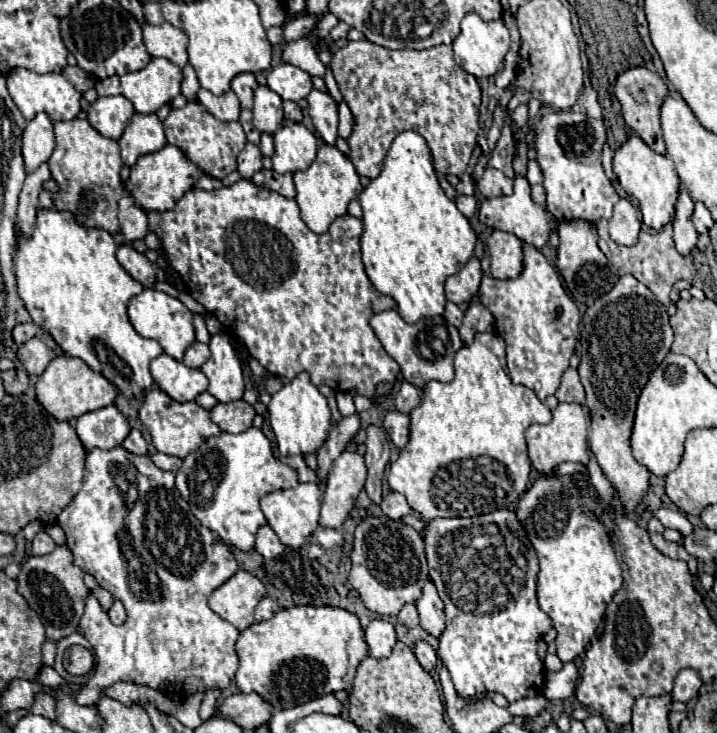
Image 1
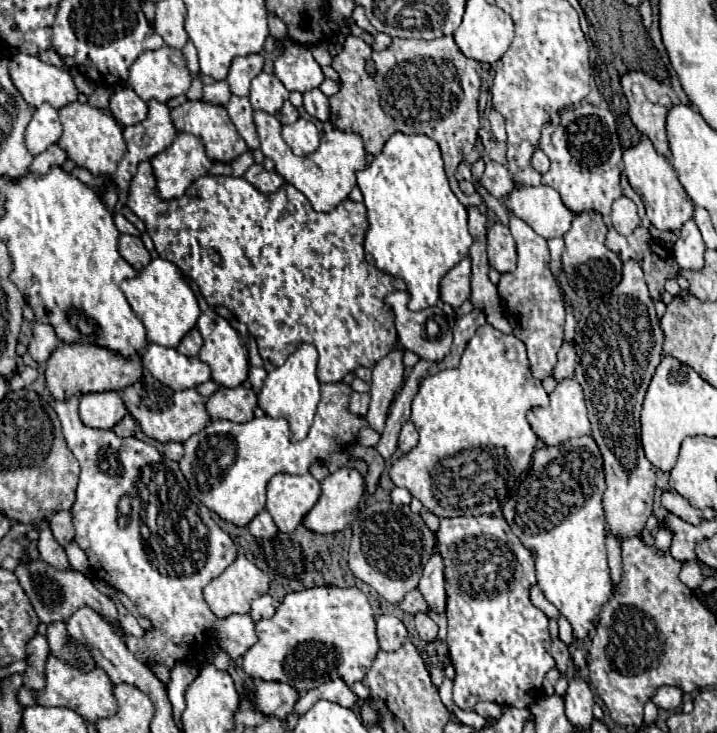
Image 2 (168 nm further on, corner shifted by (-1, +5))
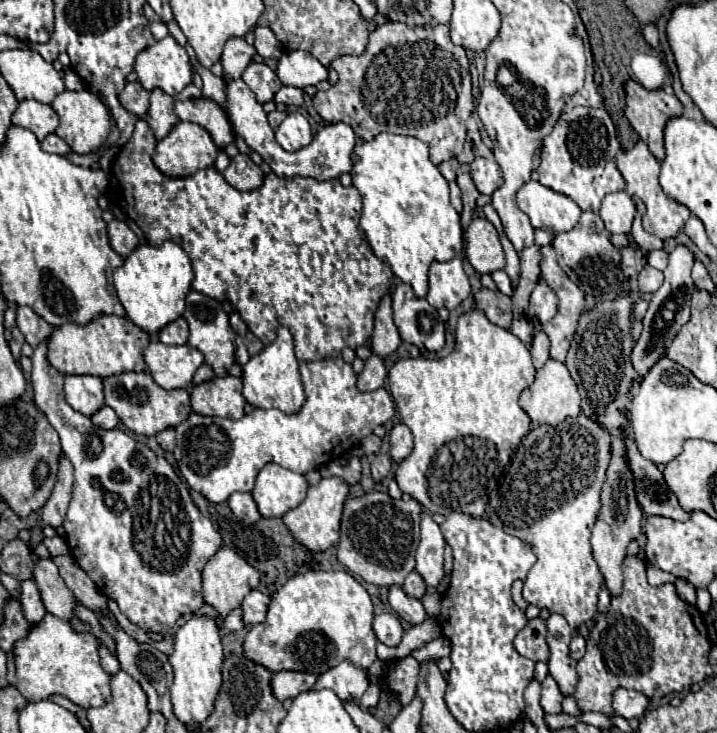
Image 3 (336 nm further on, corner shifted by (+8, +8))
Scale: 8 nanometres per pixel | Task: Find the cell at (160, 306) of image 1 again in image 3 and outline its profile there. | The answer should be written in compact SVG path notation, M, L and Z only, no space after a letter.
M166 240L160 246L152 246L148 242L138 244L134 252L124 258L124 264L114 270L114 286L126 316L148 334L156 334L166 324L182 316L184 298L190 292L192 278L194 274L188 254L172 240Z

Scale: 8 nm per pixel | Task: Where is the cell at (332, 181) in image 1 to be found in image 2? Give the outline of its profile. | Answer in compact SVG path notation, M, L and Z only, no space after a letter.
M257 111L255 125L257 125L257 135L261 141L263 155L275 161L275 171L283 175L287 183L297 187L311 201L317 213L329 213L341 201L345 201L351 189L357 185L357 177L355 177L357 171L365 169L367 165L367 153L363 149L363 141L355 133L343 133L339 129L331 129L321 137L321 145L315 153L307 157L297 157L281 139L281 123L273 115Z

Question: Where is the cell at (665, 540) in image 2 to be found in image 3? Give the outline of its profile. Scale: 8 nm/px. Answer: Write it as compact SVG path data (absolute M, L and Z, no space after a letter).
M652 566L648 568L648 582L652 586L660 586L660 584L666 584L666 582L674 582L676 578L668 572L662 572L662 570L652 570Z

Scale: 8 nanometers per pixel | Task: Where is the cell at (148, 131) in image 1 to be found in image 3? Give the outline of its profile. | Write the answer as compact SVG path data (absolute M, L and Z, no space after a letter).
M154 90L144 120L148 120L148 124L152 126L156 140L162 140L178 124L178 116L174 114L174 98L164 90Z

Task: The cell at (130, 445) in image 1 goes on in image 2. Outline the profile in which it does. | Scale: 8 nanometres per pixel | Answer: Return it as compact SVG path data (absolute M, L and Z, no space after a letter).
M125 415L123 421L119 421L119 423L113 427L113 431L115 431L119 437L133 437L135 431L137 431L137 423L135 423L135 419L133 419L131 415Z

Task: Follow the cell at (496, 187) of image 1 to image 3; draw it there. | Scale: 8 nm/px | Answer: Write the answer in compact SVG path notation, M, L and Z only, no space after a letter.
M474 158L470 164L472 168L472 180L480 194L492 194L502 184L502 174L494 158Z

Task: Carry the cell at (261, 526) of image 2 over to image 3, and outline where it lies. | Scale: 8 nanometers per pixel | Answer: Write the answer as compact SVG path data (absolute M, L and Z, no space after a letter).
M234 492L228 498L228 504L230 504L234 516L238 520L242 520L244 524L254 524L260 520L260 512L258 512L256 502L254 502L250 492Z

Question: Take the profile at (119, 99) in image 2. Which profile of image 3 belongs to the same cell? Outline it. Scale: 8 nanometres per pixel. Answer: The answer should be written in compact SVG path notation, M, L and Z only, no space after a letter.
M128 82L126 84L126 88L120 92L120 104L128 110L128 112L132 112L132 114L136 114L138 118L142 118L144 114L146 114L146 110L148 110L148 100L150 100L150 92L148 90L144 90L142 86L140 86L140 82Z

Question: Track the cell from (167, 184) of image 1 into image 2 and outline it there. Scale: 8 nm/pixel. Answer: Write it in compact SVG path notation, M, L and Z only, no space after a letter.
M179 133L175 141L165 151L151 157L149 163L157 181L157 197L163 201L179 199L187 187L207 175L213 165L201 141L189 133Z

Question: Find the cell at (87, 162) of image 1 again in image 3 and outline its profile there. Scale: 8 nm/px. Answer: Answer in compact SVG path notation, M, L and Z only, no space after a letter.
M64 90L62 94L58 94L54 98L52 108L60 116L60 126L56 128L56 134L68 142L68 146L72 148L72 152L88 154L88 152L98 150L106 142L106 138L108 138L108 134L112 130L112 120L110 120L108 108L90 90L80 90L80 92Z

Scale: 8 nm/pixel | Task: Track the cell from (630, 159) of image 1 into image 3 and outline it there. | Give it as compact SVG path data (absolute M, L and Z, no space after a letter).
M636 142L636 146L628 152L620 152L616 156L616 166L620 170L620 174L626 180L626 190L630 196L638 196L644 204L646 204L646 216L644 216L644 230L650 232L652 236L658 236L660 240L668 240L674 238L682 226L686 224L686 218L690 218L690 210L682 204L678 204L676 200L668 198L660 184L658 184L658 174L660 174L660 162L650 154L648 146L644 142Z

